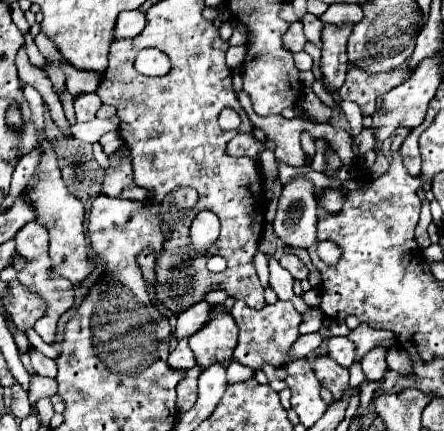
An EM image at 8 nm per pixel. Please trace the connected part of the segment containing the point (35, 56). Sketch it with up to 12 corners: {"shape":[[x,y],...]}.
{"shape":[[30,31],[24,35],[29,61],[43,68],[46,59],[38,50]]}

